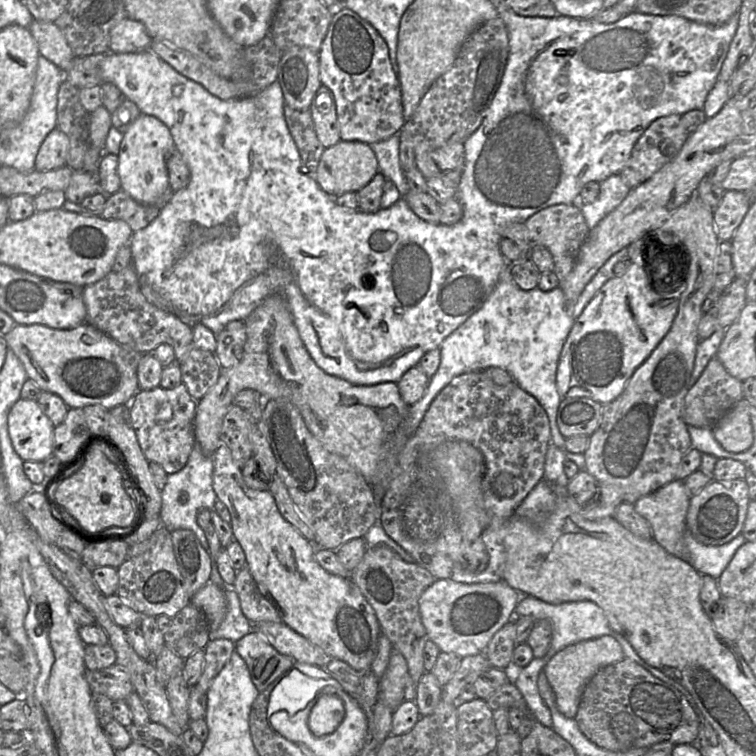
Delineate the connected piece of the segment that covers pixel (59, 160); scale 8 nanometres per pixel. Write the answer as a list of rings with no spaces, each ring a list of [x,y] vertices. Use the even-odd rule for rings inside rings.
[[[55,128],[40,146],[35,160],[35,170],[49,171],[66,166],[68,153],[68,136],[59,128]]]

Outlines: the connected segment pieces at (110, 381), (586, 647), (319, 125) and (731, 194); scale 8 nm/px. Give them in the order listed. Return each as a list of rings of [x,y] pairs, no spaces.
[[[82,323],[71,329],[54,329],[42,324],[15,324],[4,339],[8,348],[21,361],[28,379],[31,379],[41,391],[60,396],[69,408],[100,405],[112,409],[118,405],[130,404],[139,390],[137,370],[131,368],[121,356],[121,345],[90,324]]]
[[[610,635],[584,640],[557,652],[545,665],[543,672],[553,689],[558,711],[567,718],[575,718],[584,688],[603,667],[625,658],[619,642]]]
[[[324,85],[317,90],[310,105],[310,112],[321,144],[327,148],[338,143],[341,138],[335,100],[332,92]]]
[[[737,190],[724,191],[719,205],[713,210],[713,221],[719,241],[731,241],[751,204],[751,195]]]

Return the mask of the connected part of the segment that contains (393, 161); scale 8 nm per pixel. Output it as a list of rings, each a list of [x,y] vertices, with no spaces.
[[[400,132],[369,145],[376,155],[379,171],[394,182],[401,196],[404,196],[410,188],[399,160]]]

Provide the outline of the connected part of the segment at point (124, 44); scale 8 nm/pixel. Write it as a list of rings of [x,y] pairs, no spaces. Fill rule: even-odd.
[[[125,18],[117,23],[109,36],[109,50],[112,53],[142,52],[149,49],[153,42],[144,24],[131,18]]]

